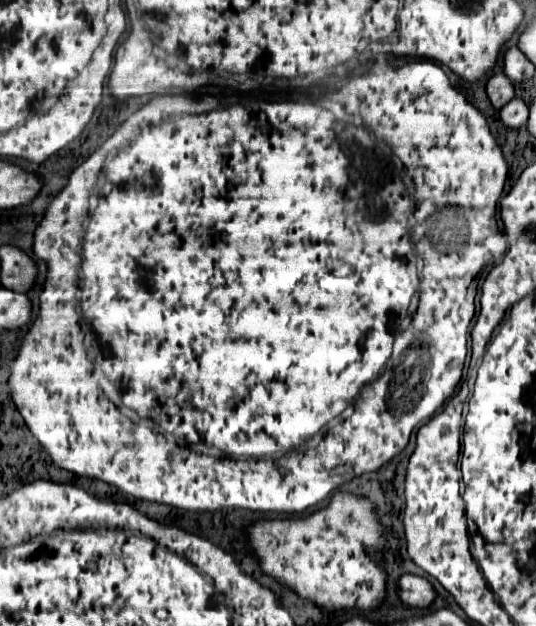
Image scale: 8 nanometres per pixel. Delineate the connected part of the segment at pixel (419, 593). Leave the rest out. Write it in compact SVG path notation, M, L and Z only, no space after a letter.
M406 574L398 580L398 594L406 604L414 608L428 608L436 598L436 590L432 588L432 584L426 578L412 574Z

